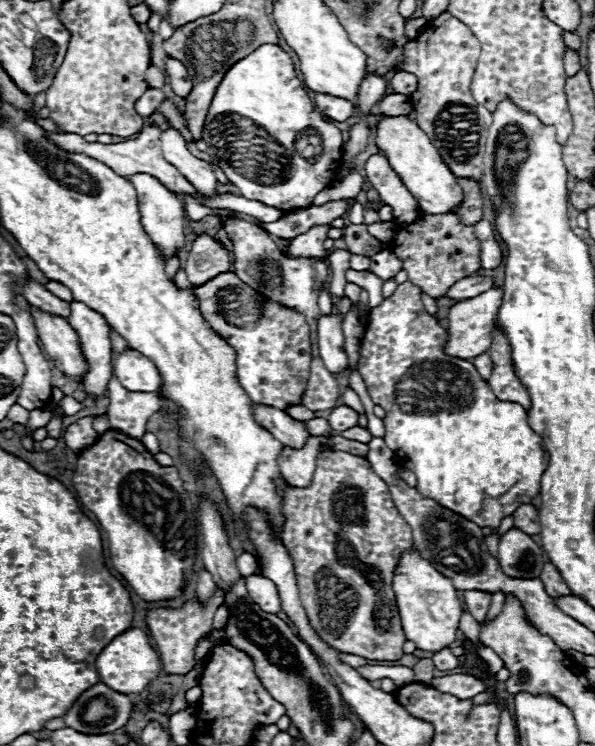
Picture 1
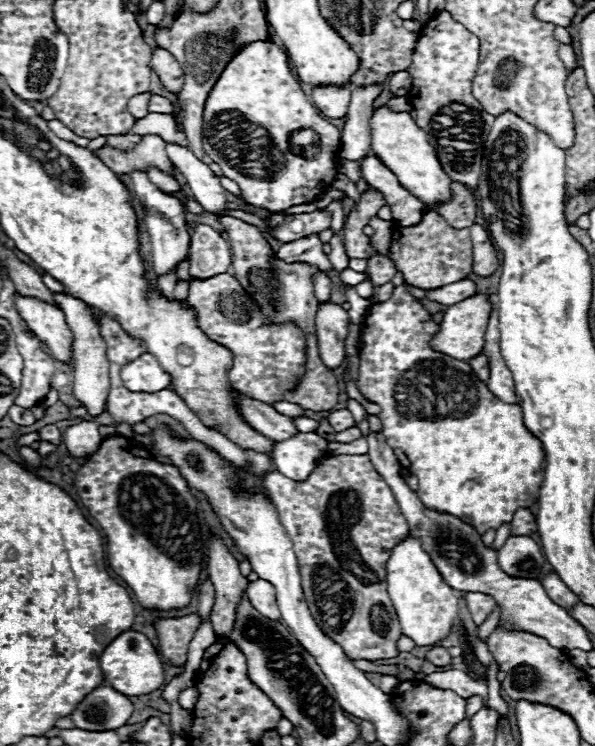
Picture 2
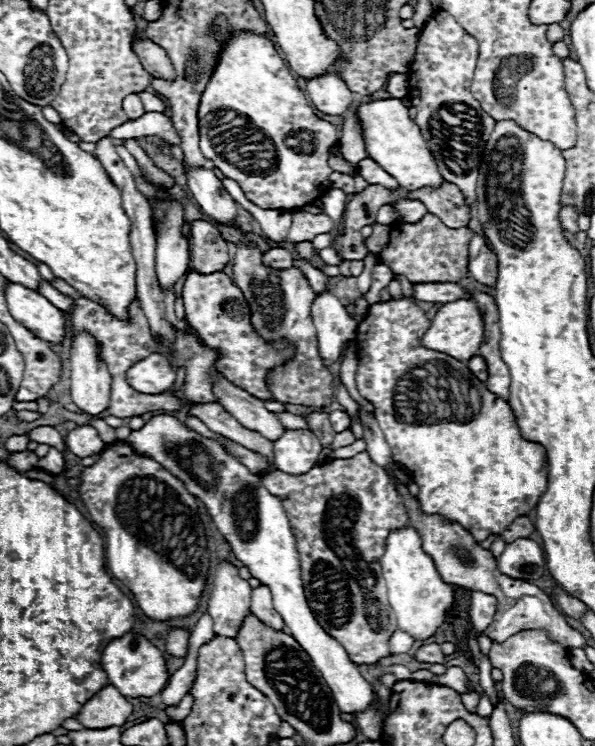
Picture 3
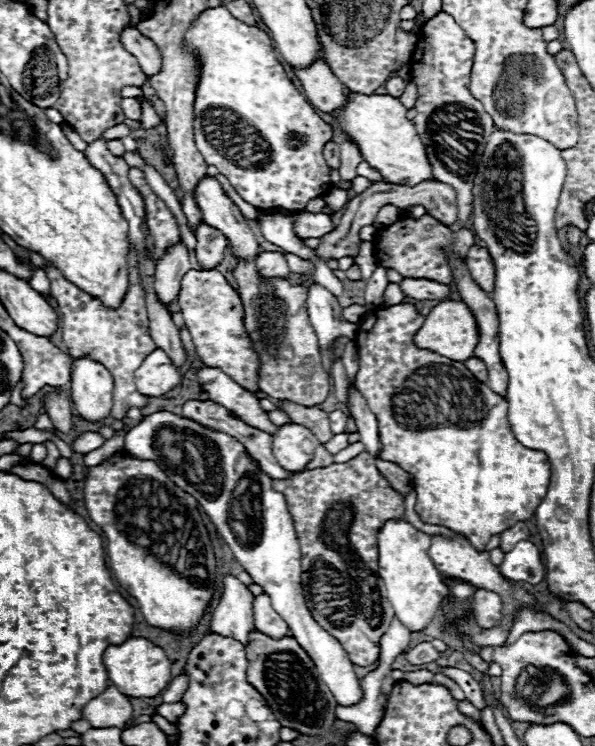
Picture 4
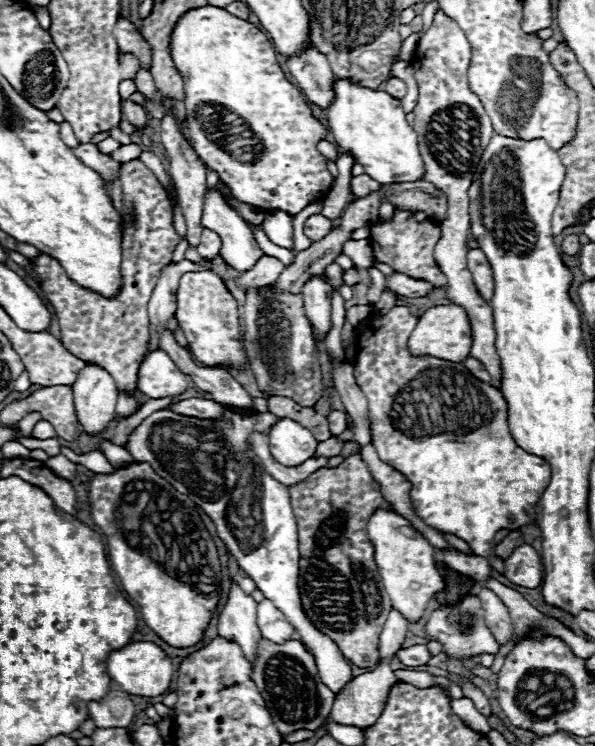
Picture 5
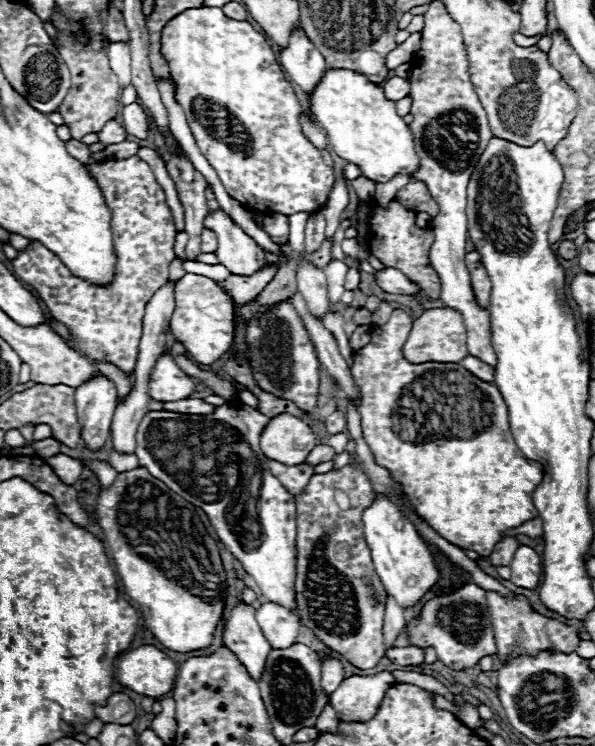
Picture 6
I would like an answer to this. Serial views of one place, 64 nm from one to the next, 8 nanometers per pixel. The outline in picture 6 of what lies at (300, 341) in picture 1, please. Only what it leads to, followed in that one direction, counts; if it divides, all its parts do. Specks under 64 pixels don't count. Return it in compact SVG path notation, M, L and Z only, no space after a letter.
M186 272L174 288L176 308L170 320L170 332L176 342L186 348L186 354L192 362L198 364L212 364L222 354L226 354L234 346L234 304L230 296L210 278L200 274Z

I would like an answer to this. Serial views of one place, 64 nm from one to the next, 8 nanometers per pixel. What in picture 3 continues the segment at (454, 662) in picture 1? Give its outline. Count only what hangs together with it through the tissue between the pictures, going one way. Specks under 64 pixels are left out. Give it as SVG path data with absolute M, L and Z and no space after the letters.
M422 644L422 646L416 650L414 658L416 658L418 662L444 664L444 652L440 650L440 646L438 646L438 644Z

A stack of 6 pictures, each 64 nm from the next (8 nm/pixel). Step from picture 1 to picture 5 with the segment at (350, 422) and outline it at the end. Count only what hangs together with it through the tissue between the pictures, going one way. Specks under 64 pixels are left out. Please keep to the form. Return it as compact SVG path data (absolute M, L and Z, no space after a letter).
M338 410L328 414L326 420L328 420L328 430L332 434L342 434L346 430L346 426L348 426L348 416L344 412L338 412Z

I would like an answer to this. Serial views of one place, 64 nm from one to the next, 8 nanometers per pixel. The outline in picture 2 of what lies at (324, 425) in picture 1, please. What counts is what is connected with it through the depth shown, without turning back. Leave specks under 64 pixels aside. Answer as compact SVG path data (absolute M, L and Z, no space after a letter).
M300 416L300 418L292 418L292 422L296 424L296 430L298 430L298 432L316 432L316 426L318 426L316 420L312 420L312 418L304 418L304 416Z

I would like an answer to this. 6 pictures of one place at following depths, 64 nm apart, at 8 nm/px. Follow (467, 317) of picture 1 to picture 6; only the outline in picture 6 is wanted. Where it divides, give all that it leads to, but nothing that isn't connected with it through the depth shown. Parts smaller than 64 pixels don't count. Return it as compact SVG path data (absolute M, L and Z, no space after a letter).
M434 308L426 310L420 318L412 322L412 330L404 342L404 358L410 364L424 364L424 362L460 362L468 356L466 350L466 328L464 320L458 312L450 308Z

